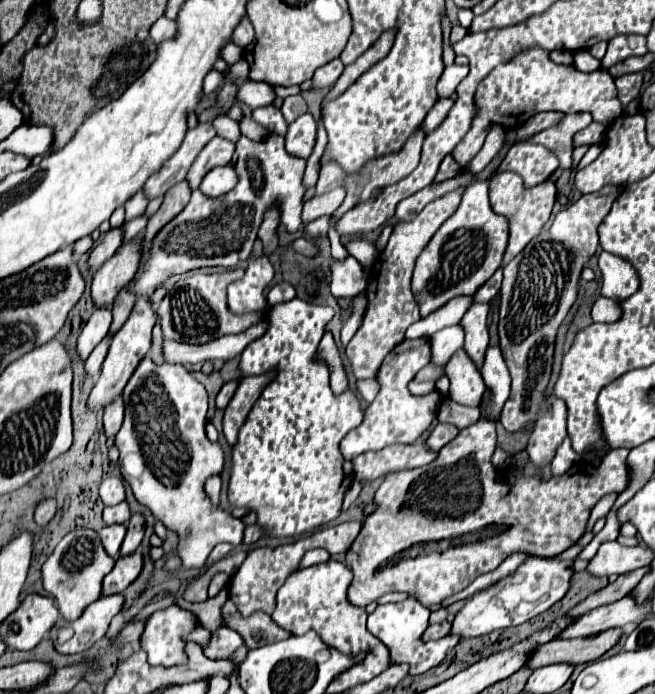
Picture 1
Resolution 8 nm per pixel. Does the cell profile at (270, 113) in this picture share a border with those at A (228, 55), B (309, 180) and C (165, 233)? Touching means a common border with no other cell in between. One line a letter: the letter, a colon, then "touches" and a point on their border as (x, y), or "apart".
A: apart
B: apart
C: touches (276, 133)

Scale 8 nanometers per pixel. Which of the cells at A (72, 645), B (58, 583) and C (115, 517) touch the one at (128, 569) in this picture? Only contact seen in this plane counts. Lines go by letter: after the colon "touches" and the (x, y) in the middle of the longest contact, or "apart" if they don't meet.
A: touches (112, 594)
B: touches (104, 576)
C: apart

